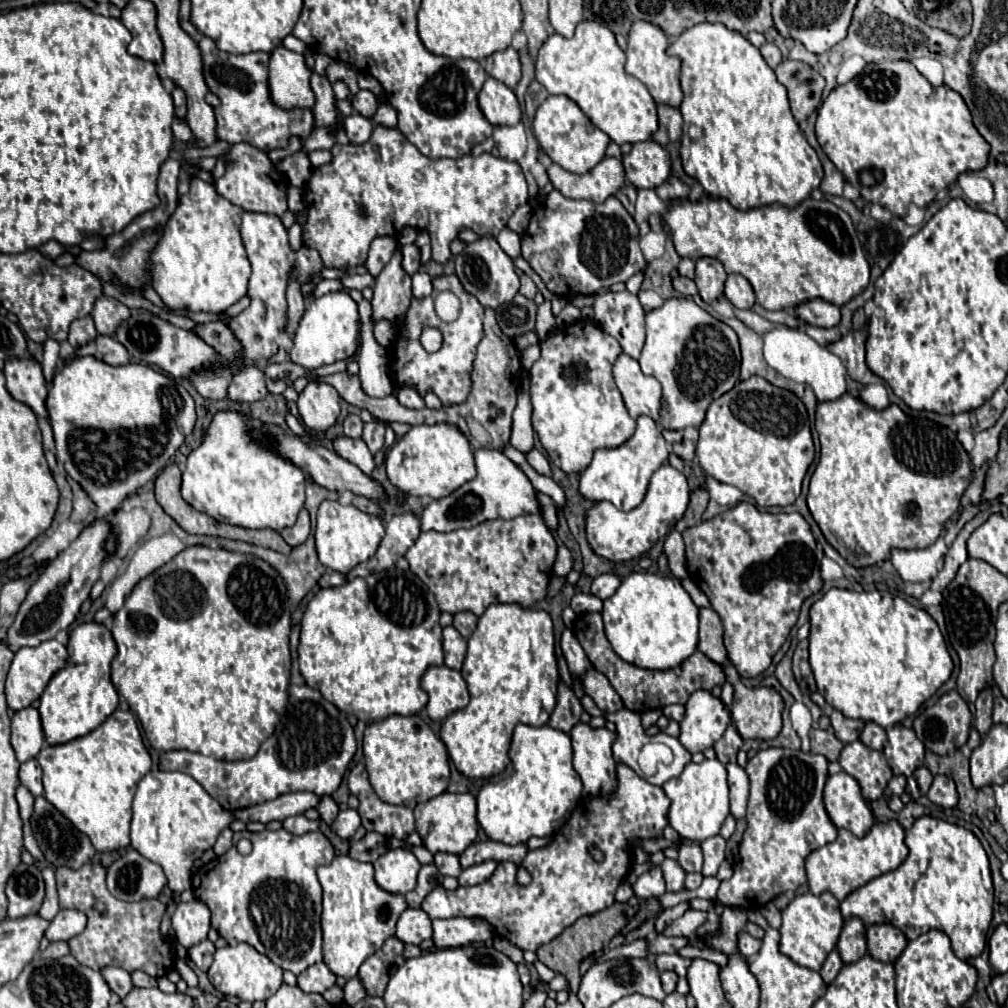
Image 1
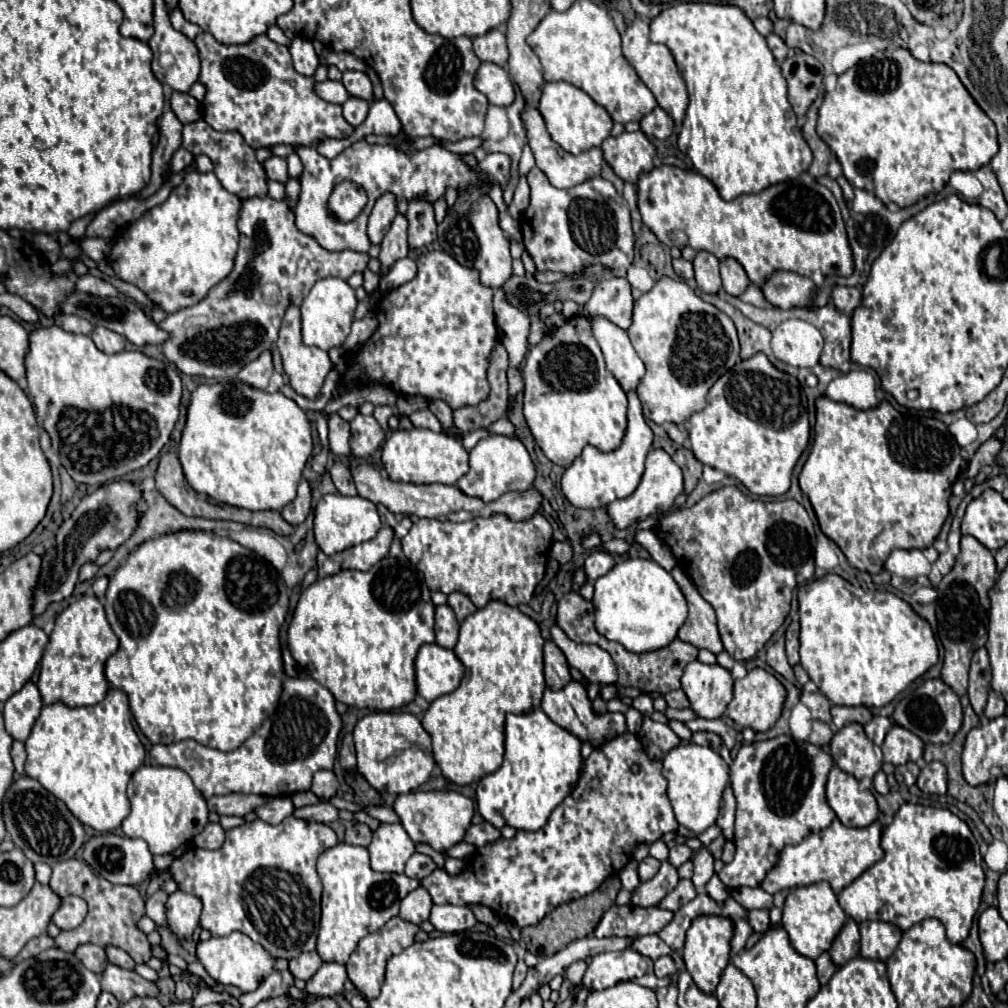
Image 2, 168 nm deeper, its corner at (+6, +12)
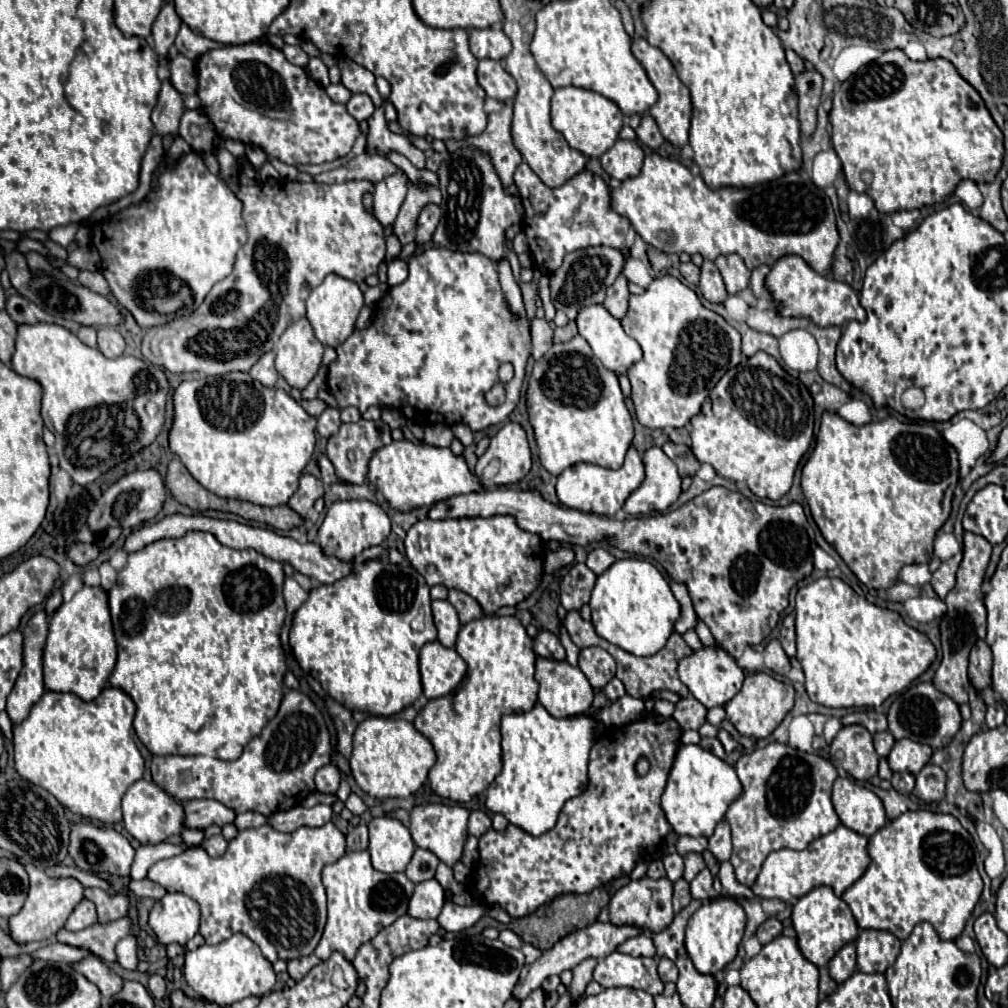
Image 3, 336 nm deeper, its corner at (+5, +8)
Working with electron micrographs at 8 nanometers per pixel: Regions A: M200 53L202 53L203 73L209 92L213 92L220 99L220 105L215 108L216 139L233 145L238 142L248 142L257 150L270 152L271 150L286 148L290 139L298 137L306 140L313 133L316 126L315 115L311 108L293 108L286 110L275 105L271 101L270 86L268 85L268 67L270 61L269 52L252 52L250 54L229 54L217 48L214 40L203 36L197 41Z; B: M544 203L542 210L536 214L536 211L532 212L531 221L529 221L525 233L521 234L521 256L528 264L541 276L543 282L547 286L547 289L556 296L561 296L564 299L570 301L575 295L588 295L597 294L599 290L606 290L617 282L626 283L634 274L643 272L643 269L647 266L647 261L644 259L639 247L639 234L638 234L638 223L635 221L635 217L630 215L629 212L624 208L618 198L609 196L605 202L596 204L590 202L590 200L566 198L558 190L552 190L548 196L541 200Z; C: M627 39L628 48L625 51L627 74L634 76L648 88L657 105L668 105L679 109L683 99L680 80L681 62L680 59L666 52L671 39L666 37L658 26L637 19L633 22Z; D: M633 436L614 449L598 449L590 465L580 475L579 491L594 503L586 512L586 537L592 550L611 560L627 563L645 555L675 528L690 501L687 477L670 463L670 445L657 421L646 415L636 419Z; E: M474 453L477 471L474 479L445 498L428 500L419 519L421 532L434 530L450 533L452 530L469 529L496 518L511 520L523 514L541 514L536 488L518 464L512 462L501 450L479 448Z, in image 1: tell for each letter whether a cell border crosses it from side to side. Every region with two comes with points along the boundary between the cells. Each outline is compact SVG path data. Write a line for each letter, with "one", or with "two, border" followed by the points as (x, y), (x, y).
A: one
B: one
C: one
D: two, border (666, 463), (651, 475), (645, 495), (635, 507), (625, 511), (606, 500), (594, 503)
E: one

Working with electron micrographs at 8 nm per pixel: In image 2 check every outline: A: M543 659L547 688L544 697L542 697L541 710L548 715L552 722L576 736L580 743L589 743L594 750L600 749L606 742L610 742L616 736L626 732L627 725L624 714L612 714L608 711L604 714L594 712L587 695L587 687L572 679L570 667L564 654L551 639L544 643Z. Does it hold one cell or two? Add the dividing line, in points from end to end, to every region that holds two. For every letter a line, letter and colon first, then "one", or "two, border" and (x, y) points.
A: two, border (572, 680), (556, 690), (549, 689), (547, 686)

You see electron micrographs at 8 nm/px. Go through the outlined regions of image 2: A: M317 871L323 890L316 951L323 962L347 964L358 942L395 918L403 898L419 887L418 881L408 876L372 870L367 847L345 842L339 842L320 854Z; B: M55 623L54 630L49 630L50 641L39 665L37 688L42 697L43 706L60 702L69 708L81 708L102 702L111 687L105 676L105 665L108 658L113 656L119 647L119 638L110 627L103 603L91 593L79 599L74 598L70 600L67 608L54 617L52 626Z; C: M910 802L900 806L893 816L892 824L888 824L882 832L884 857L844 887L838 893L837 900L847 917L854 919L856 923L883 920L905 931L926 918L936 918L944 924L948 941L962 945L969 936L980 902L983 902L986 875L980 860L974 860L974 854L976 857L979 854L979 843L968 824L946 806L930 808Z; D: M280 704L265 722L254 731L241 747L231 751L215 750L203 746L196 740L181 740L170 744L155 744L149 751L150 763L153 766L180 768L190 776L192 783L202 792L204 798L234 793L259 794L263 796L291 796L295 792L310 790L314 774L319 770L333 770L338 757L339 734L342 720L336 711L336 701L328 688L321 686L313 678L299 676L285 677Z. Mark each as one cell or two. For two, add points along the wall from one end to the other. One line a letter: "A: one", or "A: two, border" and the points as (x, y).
A: one
B: one
C: one
D: one

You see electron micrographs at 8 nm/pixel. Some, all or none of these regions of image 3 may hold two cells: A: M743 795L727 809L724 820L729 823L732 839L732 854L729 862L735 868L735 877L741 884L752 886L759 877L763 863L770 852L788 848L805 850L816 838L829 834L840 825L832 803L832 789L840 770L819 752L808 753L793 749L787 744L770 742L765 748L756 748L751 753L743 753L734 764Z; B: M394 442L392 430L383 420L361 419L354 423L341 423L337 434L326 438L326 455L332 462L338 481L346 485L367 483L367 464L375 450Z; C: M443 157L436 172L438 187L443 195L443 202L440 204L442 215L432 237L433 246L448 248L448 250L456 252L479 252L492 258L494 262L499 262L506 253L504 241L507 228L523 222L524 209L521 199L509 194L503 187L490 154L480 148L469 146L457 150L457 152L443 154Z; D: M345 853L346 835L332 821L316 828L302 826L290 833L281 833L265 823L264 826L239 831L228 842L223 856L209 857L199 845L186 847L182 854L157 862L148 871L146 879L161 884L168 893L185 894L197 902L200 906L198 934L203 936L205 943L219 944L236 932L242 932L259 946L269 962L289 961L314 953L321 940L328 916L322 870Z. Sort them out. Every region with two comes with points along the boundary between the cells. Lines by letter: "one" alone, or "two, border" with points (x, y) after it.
A: one
B: one
C: one
D: one

